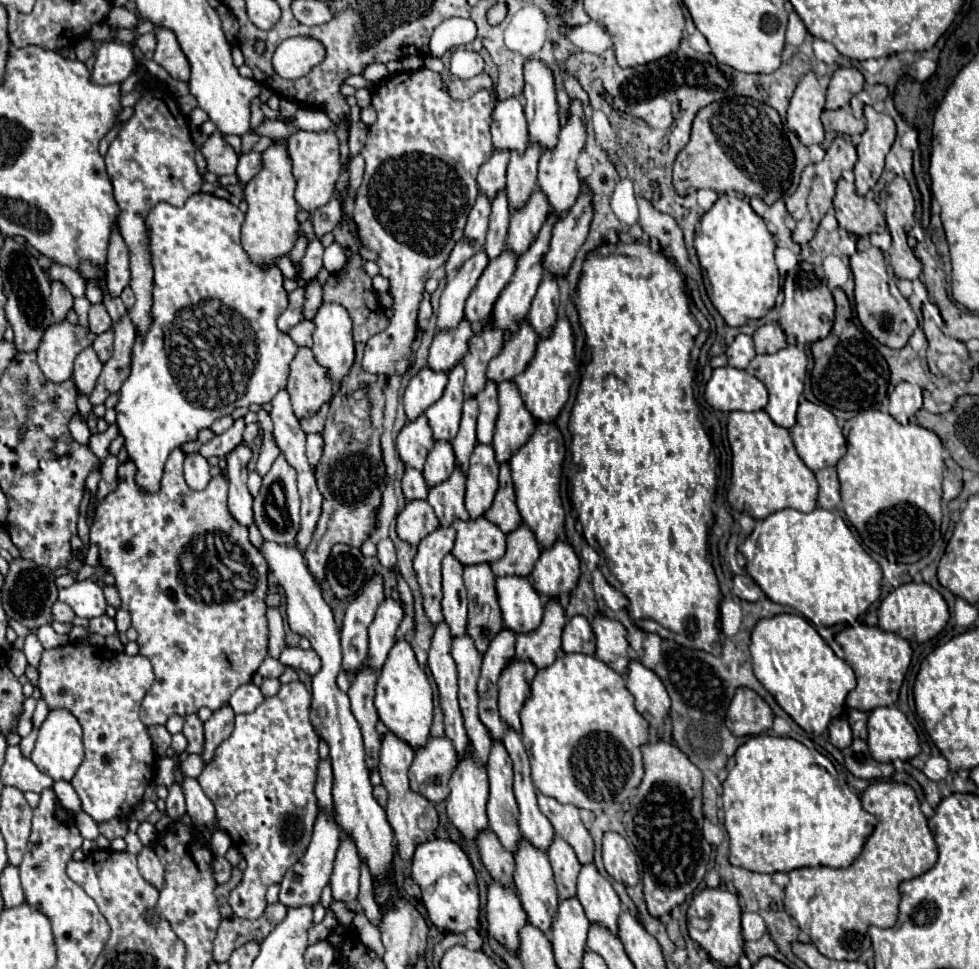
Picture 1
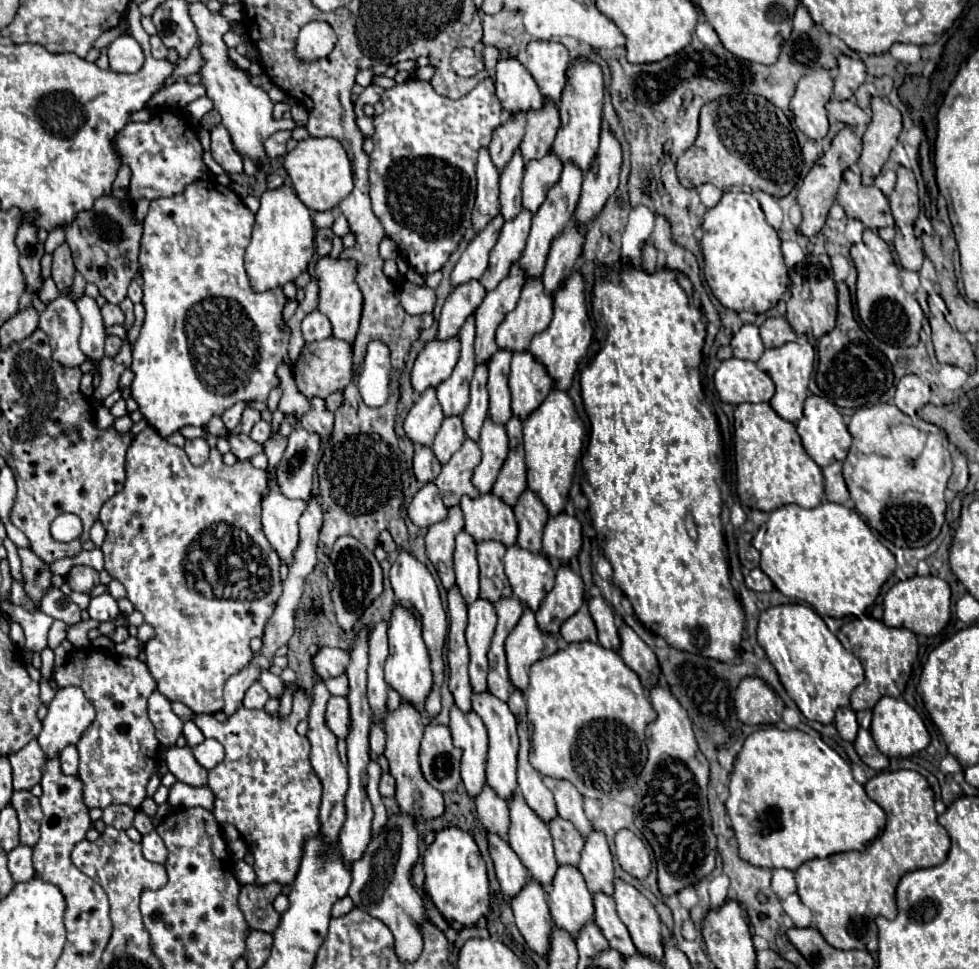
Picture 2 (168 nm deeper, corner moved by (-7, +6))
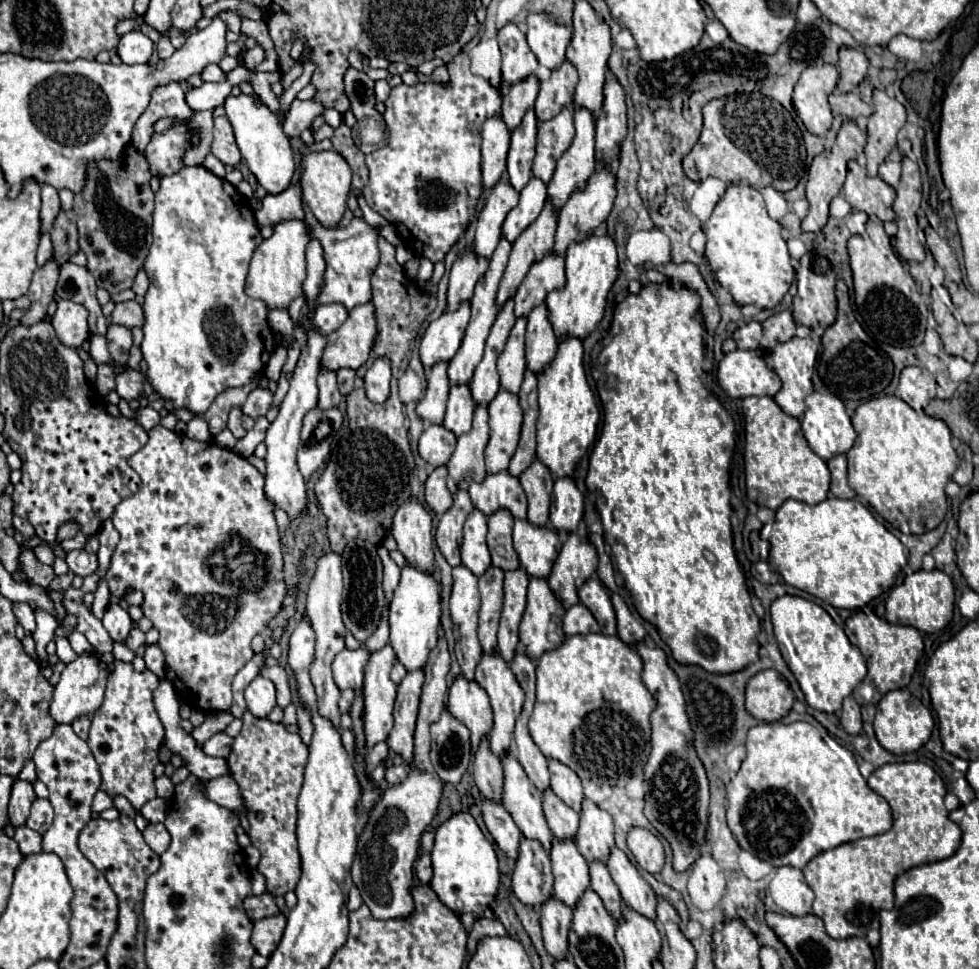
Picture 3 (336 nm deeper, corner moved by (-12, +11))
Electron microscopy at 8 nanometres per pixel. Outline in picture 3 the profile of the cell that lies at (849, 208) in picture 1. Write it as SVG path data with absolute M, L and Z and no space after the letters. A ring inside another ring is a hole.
M857 161L849 163L843 195L855 211L865 211L869 217L877 217L881 221L895 221L895 189L881 177L869 177Z

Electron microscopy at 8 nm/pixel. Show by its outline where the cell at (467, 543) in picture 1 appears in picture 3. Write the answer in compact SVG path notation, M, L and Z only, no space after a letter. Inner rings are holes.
M507 469L499 473L487 473L481 483L469 485L471 501L485 515L495 513L497 509L509 509L513 517L527 517L527 499L517 477Z

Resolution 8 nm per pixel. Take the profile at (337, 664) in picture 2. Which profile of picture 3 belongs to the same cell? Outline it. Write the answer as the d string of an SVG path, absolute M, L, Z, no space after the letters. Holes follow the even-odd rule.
M361 647L357 651L343 649L335 661L333 661L333 677L337 687L343 689L361 689L363 677L365 677L365 665L367 665L369 653Z

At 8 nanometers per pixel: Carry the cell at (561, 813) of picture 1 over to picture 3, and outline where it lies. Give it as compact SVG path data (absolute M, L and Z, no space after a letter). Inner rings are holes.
M551 759L549 761L549 773L551 773L551 789L553 793L571 809L581 811L581 801L583 801L583 787L581 781L577 777L577 773L573 773L573 769L569 769L567 765L563 765L561 761Z

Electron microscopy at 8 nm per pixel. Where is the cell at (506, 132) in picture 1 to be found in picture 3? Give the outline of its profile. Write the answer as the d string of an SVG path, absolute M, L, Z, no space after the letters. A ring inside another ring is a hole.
M507 23L497 31L499 49L503 55L503 79L505 83L521 81L521 77L529 77L529 73L537 71L537 59L531 53L525 33L519 29L517 23Z

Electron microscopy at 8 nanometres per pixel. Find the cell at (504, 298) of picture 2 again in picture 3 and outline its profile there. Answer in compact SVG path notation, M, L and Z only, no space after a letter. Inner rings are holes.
M547 199L541 215L513 241L509 263L497 293L499 307L503 307L505 301L515 295L517 287L525 279L525 273L529 271L529 265L545 257L545 253L553 249L555 231L557 231L557 211L551 205L551 199Z

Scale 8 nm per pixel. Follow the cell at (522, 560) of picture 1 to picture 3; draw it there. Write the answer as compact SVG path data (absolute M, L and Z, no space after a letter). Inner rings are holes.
M533 459L533 463L519 475L519 481L529 499L529 521L545 525L549 521L549 497L555 481L553 473L539 459Z

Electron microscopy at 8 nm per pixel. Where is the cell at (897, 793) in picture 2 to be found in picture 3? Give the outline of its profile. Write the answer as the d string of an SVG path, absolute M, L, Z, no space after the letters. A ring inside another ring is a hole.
M921 761L913 763L887 763L871 773L867 779L869 787L887 799L887 803L893 809L893 827L885 831L883 835L873 835L865 839L857 839L853 843L843 843L835 849L823 851L817 857L813 857L807 867L803 869L803 875L809 883L809 887L815 893L813 913L823 919L825 931L833 939L847 939L847 937L865 937L869 929L879 929L879 911L881 909L893 909L893 881L897 875L905 873L911 867L941 861L951 857L959 843L961 843L961 829L949 819L949 811L943 805L945 797L945 783L943 779Z

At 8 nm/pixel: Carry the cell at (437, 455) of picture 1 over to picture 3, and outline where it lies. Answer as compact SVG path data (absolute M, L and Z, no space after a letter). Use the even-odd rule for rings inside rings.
M453 385L449 391L449 403L447 403L443 425L451 429L455 435L467 433L471 429L473 409L475 409L475 403L473 403L469 385Z

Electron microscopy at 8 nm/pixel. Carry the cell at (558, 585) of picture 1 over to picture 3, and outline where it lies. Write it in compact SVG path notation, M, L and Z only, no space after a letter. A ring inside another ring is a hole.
M557 477L553 495L551 495L551 515L549 523L557 531L577 529L577 523L583 517L583 495L579 493L571 477Z

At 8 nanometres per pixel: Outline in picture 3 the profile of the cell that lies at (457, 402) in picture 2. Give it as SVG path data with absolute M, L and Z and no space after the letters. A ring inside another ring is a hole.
M501 237L499 239L499 245L497 249L493 251L491 259L489 259L489 269L487 273L477 281L475 285L475 293L471 297L471 319L469 319L469 325L465 329L465 335L463 335L463 341L461 341L461 347L459 351L455 353L455 357L449 361L449 381L451 385L455 383L469 383L471 377L473 377L473 371L475 367L479 365L481 357L483 357L483 347L485 347L485 341L487 341L487 335L491 331L491 325L497 317L497 303L495 303L495 297L497 297L497 287L499 287L499 281L503 277L503 271L507 267L507 257L509 257L509 251L511 251L511 243Z

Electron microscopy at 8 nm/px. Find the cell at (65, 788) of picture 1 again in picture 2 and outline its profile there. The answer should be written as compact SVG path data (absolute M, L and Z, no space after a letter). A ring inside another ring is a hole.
M68 746L60 752L60 766L66 776L76 776L78 772L78 750L76 746Z

